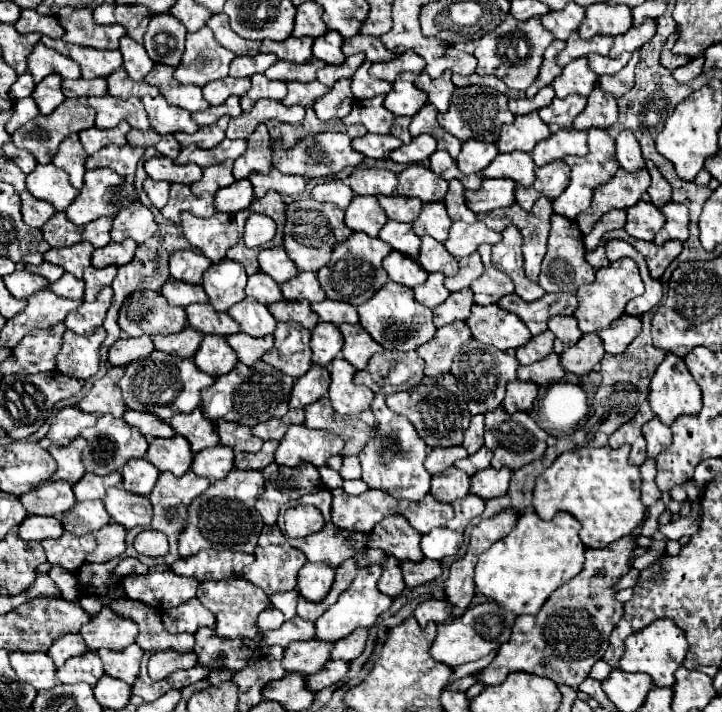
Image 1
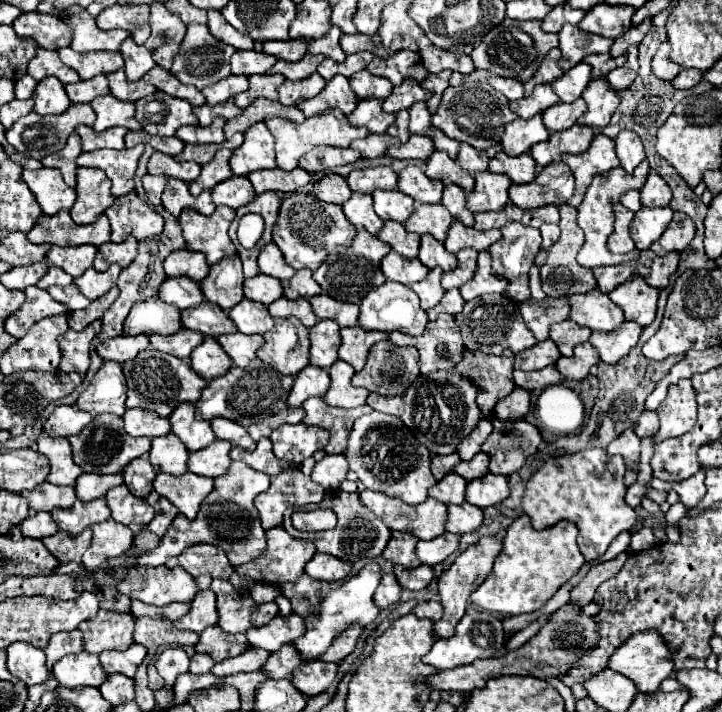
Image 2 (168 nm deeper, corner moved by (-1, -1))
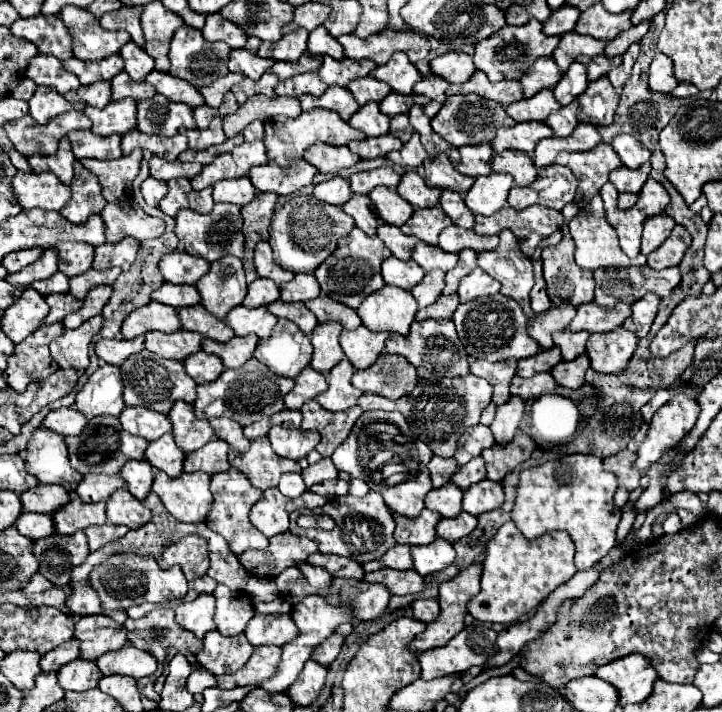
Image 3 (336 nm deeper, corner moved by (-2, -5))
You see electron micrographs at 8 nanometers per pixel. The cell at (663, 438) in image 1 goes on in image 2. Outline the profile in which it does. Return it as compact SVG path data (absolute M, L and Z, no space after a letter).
M644 410L642 416L638 418L636 426L634 426L636 436L640 436L640 438L652 438L656 430L658 430L658 416L656 416L656 412Z

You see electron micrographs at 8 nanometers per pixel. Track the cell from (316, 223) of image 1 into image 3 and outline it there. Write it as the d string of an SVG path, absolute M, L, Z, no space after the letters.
M295 196L275 210L269 234L273 258L279 266L291 270L293 274L313 274L315 268L335 252L337 240L347 236L353 226L355 224L351 216L347 216L341 206L325 204L321 200L315 200L315 196Z

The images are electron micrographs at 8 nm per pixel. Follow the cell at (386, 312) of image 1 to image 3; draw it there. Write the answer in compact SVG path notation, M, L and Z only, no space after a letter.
M383 286L379 292L367 296L357 308L357 314L371 332L397 332L407 336L415 320L417 300L409 290L397 286Z

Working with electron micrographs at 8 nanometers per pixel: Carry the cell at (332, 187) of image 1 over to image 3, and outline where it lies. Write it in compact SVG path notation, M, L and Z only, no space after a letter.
M333 176L331 180L327 182L321 182L315 186L313 190L315 198L319 198L321 202L327 202L327 204L335 204L335 206L341 206L349 200L349 196L353 194L351 188L349 188L349 182L341 176Z

